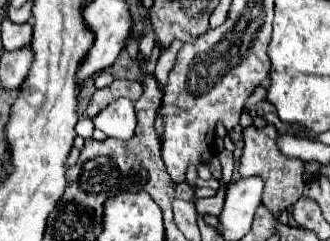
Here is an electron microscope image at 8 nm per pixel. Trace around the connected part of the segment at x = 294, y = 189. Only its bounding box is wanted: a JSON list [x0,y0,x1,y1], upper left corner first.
[240,127,304,219]

